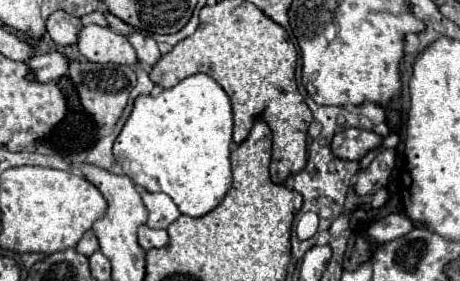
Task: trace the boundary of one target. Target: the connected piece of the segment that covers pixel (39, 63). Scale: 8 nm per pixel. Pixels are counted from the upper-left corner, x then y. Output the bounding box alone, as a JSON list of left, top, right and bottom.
[26,52,68,82]

